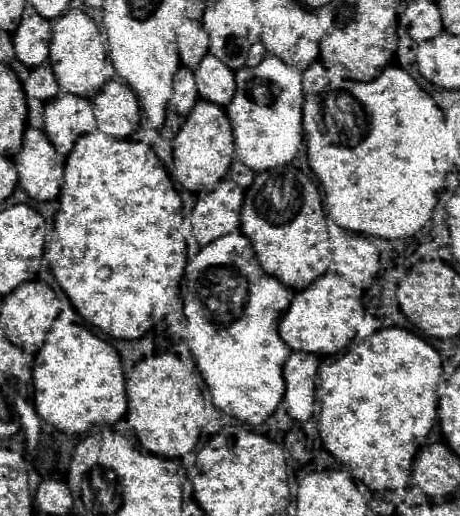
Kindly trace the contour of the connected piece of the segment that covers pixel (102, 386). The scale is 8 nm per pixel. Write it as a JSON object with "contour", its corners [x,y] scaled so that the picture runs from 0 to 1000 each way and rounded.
{"contour":[[[143,626],[100,649],[100,665],[78,688],[70,781],[83,808],[143,839],[165,839],[183,824],[246,824],[276,804],[274,733],[257,680],[235,659],[196,649],[178,630]]]}

